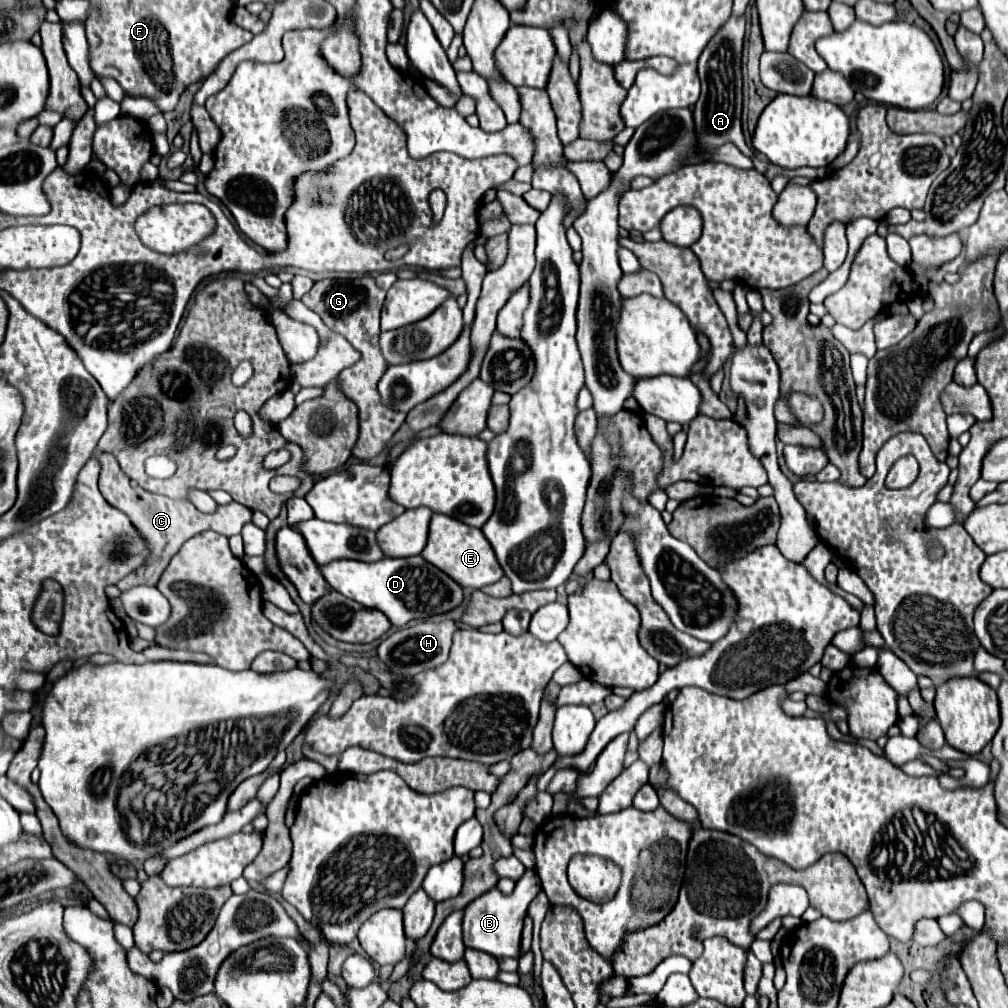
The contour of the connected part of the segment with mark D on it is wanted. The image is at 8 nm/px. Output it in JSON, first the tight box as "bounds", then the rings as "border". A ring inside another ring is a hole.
{"bounds":[319,555,463,627],"border":[[[419,555],[407,559],[383,559],[377,563],[333,561],[319,569],[335,591],[367,609],[379,609],[395,627],[405,627],[411,619],[427,619],[449,613],[463,601],[463,587]]]}

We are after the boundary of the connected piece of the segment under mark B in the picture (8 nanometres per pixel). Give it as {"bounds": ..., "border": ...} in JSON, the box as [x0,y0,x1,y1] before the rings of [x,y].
{"bounds":[463,869,541,959],"border":[[[527,869],[525,875],[517,881],[515,891],[511,895],[501,895],[501,891],[491,889],[471,901],[465,909],[463,917],[463,941],[467,947],[485,951],[497,959],[501,957],[521,957],[521,931],[523,931],[523,919],[527,915],[527,907],[533,901],[533,897],[541,891],[539,877],[533,869]]]}

